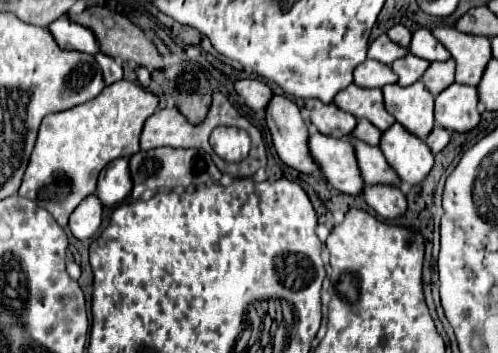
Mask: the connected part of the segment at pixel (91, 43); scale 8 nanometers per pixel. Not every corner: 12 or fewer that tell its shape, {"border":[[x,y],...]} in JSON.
{"border":[[62,16],[48,30],[62,50],[98,54],[90,28]]}

